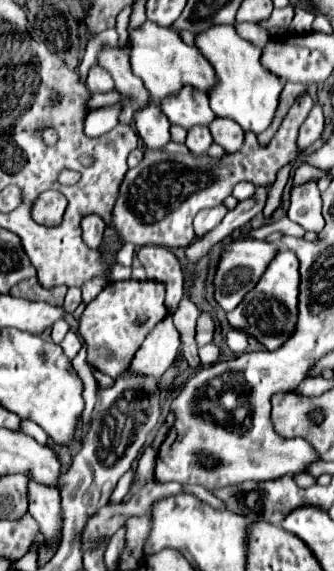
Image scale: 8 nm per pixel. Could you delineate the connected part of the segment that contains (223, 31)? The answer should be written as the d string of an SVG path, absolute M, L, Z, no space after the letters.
M213 26L207 32L197 34L195 42L203 56L213 64L219 78L219 84L209 92L211 110L221 118L235 120L245 132L261 134L267 130L279 106L283 84L275 74L261 66L261 48L243 40L233 26Z

